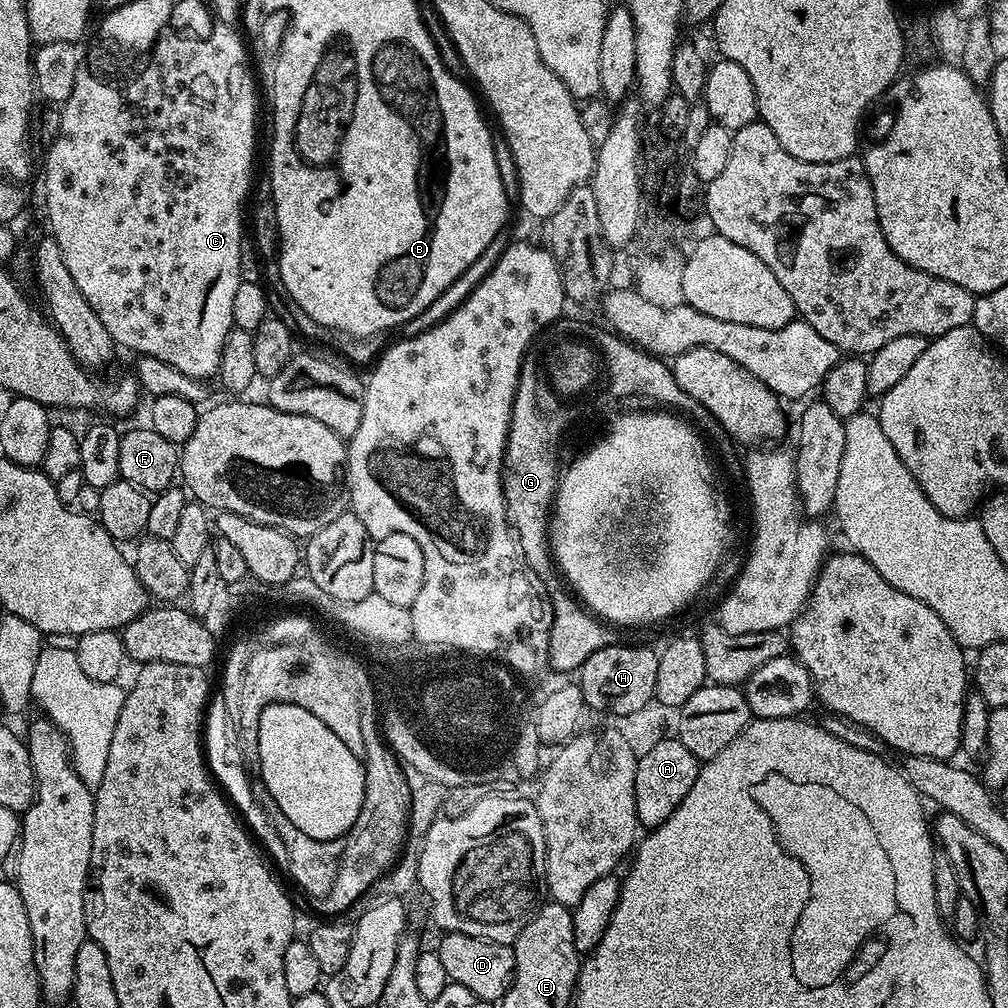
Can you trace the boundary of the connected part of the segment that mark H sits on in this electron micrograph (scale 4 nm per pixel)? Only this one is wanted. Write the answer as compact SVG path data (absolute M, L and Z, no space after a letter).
M623 642L608 644L602 650L590 654L590 658L586 658L586 662L578 670L578 683L585 705L591 711L593 708L596 712L609 712L614 718L641 709L654 700L658 662L656 648L635 648L634 645Z

